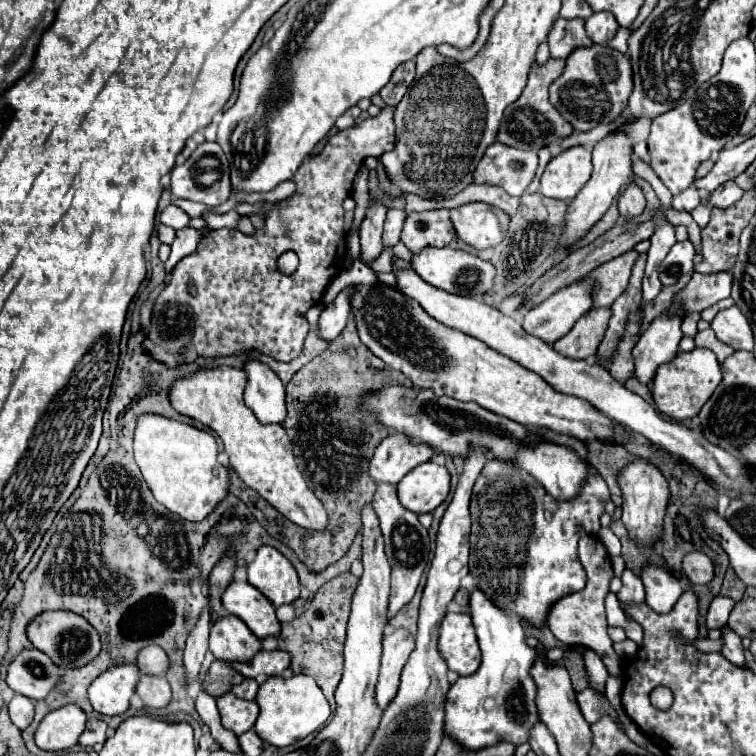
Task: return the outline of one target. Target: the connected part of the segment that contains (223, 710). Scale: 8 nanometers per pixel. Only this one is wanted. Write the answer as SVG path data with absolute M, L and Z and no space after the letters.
M226 693L216 699L218 711L222 715L222 725L236 735L246 733L254 727L254 721L258 717L258 705L256 701L244 701L236 697L234 693Z

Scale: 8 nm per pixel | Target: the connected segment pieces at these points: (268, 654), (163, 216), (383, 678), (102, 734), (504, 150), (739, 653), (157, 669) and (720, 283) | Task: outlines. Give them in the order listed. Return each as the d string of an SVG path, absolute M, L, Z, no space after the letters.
M260 651L256 653L250 661L236 661L232 663L232 667L242 673L244 677L252 677L252 679L258 679L260 675L262 677L274 677L274 675L280 675L286 667L290 665L290 655L286 651Z
M168 205L162 213L160 213L160 223L172 227L172 229L182 229L182 227L188 227L188 221L190 217L178 209L176 205Z
M394 629L384 635L382 641L382 665L376 685L376 703L384 709L398 691L398 681L404 663L414 651L414 635L406 629Z
M88 719L86 723L86 729L84 733L80 735L78 743L80 745L86 745L86 747L92 747L96 743L104 743L106 741L106 723L104 721L98 721L98 719Z
M492 143L474 171L474 185L496 185L510 195L522 195L534 179L538 167L536 151L512 149L508 145Z
M726 625L722 631L724 631L724 635L722 635L722 639L724 639L724 649L722 649L724 657L726 657L732 665L746 667L746 659L744 659L744 649L742 649L740 637L738 637L728 625Z
M148 645L148 647L140 649L136 665L146 675L166 675L166 671L168 671L168 657L166 657L162 647Z
M718 271L712 275L694 273L690 283L674 297L670 309L674 309L676 303L680 303L680 301L684 301L686 313L704 311L708 307L708 323L710 323L718 311L732 307L730 287L732 287L732 273L730 271Z

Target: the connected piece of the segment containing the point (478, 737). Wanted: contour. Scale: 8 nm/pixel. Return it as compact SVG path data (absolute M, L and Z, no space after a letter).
M478 587L470 593L470 611L482 649L482 663L476 673L458 677L450 687L444 706L444 735L450 735L466 749L482 749L500 741L512 741L514 745L526 743L528 727L540 721L534 705L536 687L530 677L536 649L526 645L520 617L494 605Z

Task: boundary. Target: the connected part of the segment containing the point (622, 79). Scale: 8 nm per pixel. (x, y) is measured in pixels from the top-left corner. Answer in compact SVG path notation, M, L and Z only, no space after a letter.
M608 45L582 47L570 53L564 73L550 85L550 101L576 131L610 125L624 111L632 93L632 69L626 55Z

